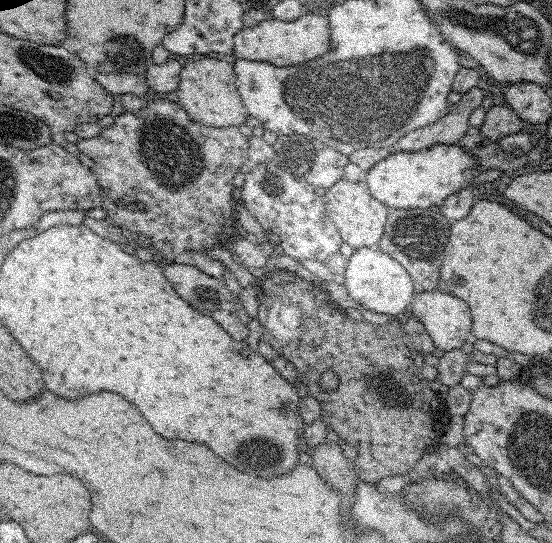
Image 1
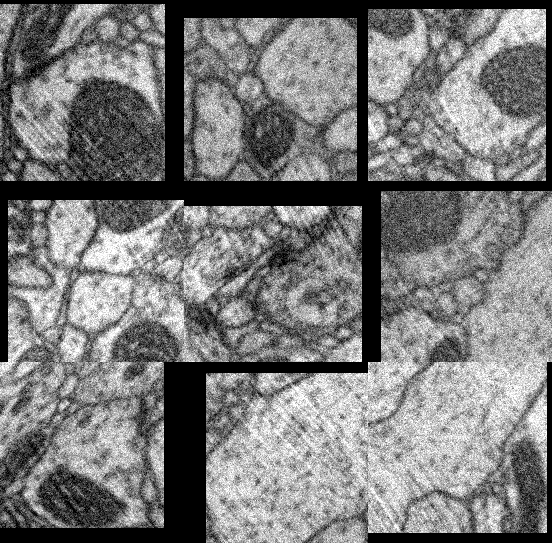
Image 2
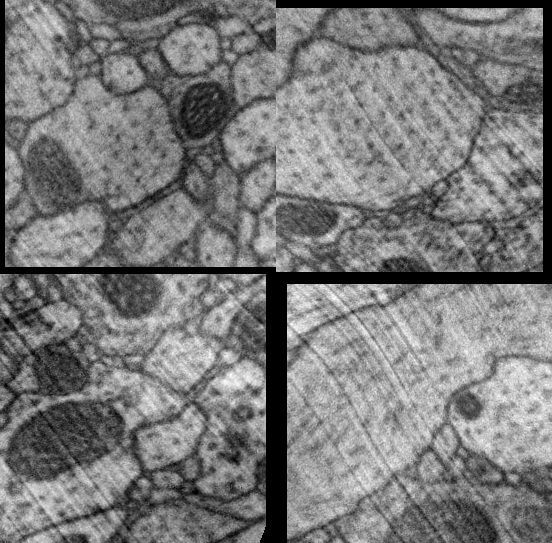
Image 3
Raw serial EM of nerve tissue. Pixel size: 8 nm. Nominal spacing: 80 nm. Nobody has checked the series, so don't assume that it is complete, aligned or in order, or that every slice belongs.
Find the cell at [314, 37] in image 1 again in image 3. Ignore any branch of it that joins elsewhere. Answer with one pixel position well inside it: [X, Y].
[161, 444]

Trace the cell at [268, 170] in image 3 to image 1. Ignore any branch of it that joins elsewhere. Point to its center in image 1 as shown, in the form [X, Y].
[449, 128]

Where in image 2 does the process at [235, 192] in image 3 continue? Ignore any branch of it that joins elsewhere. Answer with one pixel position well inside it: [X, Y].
[203, 63]

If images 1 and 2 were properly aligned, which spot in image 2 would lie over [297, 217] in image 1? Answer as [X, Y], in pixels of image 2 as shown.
[221, 254]

